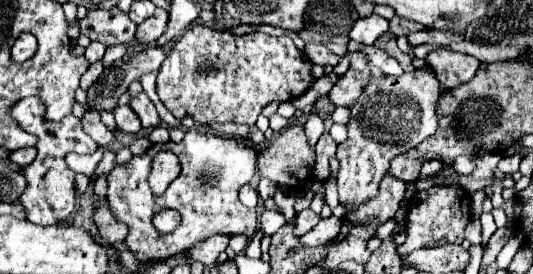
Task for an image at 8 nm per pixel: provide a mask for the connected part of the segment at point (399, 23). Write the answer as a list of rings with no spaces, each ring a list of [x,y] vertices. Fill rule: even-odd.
[[[394,17],[390,21],[390,31],[398,37],[398,35],[410,35],[412,31],[422,31],[424,27],[420,23],[414,23],[414,21],[408,21],[408,19],[398,19]]]

